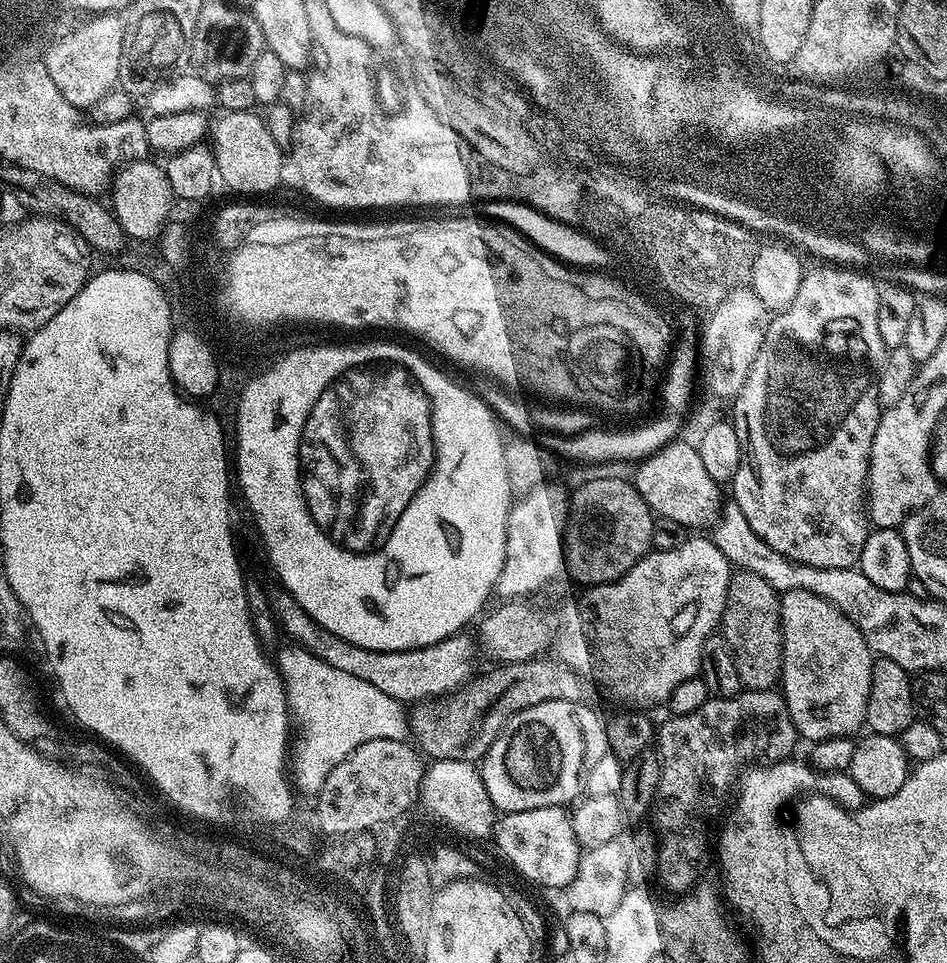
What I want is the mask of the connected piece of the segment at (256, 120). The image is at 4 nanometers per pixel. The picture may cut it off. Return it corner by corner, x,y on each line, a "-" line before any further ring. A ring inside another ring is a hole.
225,111
216,129
213,127
210,132
210,147
214,158
218,158
218,170
222,173
225,189
229,193
241,192
244,198
260,198
263,192
274,191
284,172
284,160
286,164
285,153
268,129
267,119
257,112

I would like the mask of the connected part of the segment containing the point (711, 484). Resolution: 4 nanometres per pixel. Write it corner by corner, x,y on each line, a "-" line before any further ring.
680,438
673,439
652,455
641,459
634,468
634,483
638,494
642,494
656,516
674,518
674,522
686,530
708,530
720,519
721,485
716,484
710,474
706,474
702,458
696,453
695,447
691,443
683,444

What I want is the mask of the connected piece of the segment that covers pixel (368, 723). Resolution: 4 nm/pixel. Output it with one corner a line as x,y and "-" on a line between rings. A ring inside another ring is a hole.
287,647
281,650
278,664
286,677
288,714
294,729
290,740
290,776
299,791
301,788
309,798
315,798
344,752
350,753
371,740
404,740
410,732
410,716
401,701
382,694
370,682
338,670
338,666
327,664
310,654
310,650

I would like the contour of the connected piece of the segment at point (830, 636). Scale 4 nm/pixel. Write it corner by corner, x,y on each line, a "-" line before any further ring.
806,589
790,590
783,593
780,597
780,630
784,634
784,662
782,665
782,695
786,706
790,710
790,718
794,722
797,733
801,737
804,736
808,742
818,740
829,740
830,738
838,738
839,736
851,737
852,732
856,732
861,727
865,727
868,719
868,699
870,698
870,678
872,677
872,666
874,663
874,654
868,648
866,638
857,630
855,624
844,612
839,612
837,608
826,598
822,598
818,594
808,592

